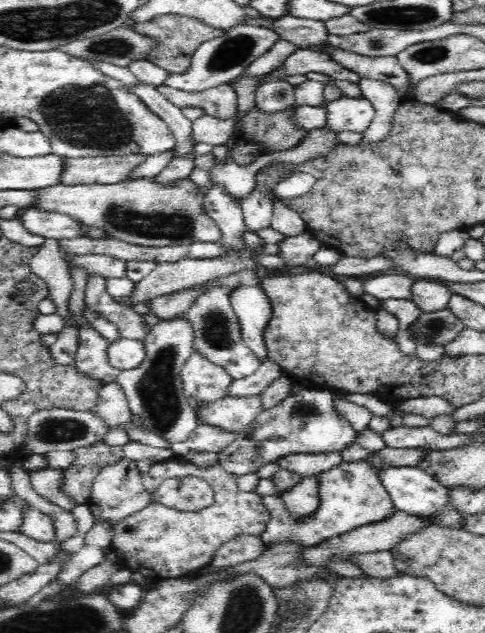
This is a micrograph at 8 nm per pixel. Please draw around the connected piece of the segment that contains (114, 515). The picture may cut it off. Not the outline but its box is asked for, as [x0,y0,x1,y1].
[87,457,154,526]

